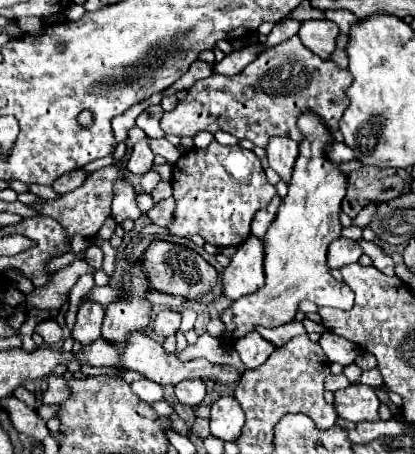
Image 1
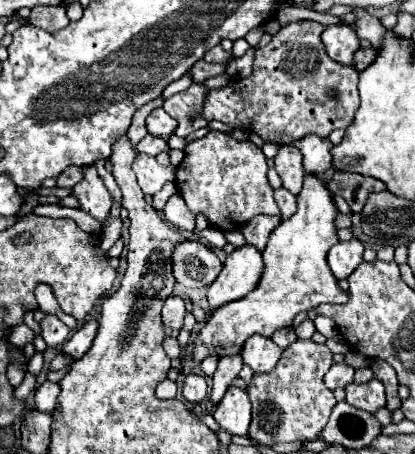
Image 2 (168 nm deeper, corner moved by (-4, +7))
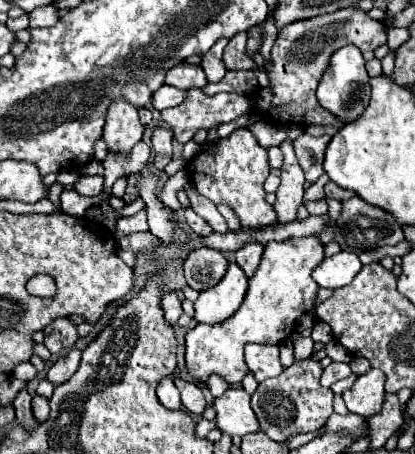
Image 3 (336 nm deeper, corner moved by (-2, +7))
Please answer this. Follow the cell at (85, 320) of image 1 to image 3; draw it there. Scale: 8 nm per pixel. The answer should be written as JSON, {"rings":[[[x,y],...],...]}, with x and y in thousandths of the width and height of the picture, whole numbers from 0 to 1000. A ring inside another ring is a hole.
{"rings":[[[183,762],[169,767],[169,775],[164,775],[154,789],[145,789],[145,793],[135,793],[135,797],[125,802],[125,811],[116,815],[111,833],[116,833],[120,841],[130,841],[135,850],[149,846],[149,841],[159,841],[159,837],[188,815],[193,784],[198,784],[198,771],[188,771]]]}

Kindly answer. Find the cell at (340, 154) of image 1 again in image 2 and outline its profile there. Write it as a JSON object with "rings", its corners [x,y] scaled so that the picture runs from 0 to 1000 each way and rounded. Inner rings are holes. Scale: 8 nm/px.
{"rings":[[[728,300],[723,308],[704,313],[733,344],[728,361],[733,361],[733,379],[737,383],[776,383],[800,366],[800,313],[790,304],[771,304],[771,300]]]}

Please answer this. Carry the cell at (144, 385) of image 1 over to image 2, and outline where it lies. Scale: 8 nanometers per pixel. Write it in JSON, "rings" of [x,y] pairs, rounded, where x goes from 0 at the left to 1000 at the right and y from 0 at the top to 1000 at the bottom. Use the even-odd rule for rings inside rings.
{"rings":[[[390,837],[376,855],[381,877],[424,877],[424,841],[419,837]]]}

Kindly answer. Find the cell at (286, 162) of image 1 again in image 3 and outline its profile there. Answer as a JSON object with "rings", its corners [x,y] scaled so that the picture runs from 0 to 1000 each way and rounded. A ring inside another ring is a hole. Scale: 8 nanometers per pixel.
{"rings":[[[684,308],[675,317],[675,330],[684,339],[684,361],[675,370],[680,405],[665,419],[670,441],[660,449],[660,463],[680,493],[713,485],[713,458],[728,449],[728,432],[733,432],[728,370],[723,370],[718,348],[708,344],[708,330],[699,322],[704,322],[699,308]]]}

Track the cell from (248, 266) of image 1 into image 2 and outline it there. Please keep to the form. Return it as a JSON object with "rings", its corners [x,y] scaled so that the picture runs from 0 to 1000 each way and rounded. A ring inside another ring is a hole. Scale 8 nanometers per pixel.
{"rings":[[[583,542],[549,559],[525,617],[501,630],[496,656],[506,683],[516,687],[607,643],[631,608],[631,590],[631,559],[612,542]]]}

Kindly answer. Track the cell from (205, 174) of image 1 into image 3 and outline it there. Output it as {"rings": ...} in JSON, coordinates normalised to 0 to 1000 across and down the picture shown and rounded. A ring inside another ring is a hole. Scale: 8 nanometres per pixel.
{"rings":[[[578,282],[578,286],[564,286],[549,304],[530,304],[516,326],[511,322],[492,322],[463,352],[448,357],[448,383],[458,388],[458,405],[487,427],[496,432],[506,445],[516,449],[545,449],[554,454],[583,485],[583,498],[598,498],[598,502],[612,502],[612,498],[646,498],[665,485],[665,467],[660,458],[641,445],[641,423],[631,414],[641,388],[651,383],[651,361],[646,361],[646,344],[641,344],[641,330],[617,313],[612,295],[598,286],[598,282]]]}

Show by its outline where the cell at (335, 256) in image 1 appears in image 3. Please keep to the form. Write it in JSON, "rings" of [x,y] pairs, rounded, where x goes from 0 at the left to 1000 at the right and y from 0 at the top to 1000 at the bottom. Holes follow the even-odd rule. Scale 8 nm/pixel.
{"rings":[[[824,551],[805,564],[781,568],[776,581],[757,590],[752,612],[766,621],[766,630],[810,639],[843,626],[858,599],[867,599],[867,590],[872,577],[863,573],[863,559],[853,551]]]}

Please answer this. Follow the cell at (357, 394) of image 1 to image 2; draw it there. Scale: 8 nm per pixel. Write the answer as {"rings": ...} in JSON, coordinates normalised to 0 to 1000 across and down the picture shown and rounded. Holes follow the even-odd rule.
{"rings":[[[896,833],[882,846],[839,846],[834,850],[834,885],[867,903],[901,912],[911,899],[920,899],[930,890],[925,846],[906,833]]]}

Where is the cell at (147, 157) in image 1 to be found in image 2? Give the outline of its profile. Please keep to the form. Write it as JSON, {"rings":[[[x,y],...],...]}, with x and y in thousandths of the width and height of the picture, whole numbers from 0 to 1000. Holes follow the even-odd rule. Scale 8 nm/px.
{"rings":[[[333,339],[323,352],[323,379],[333,392],[333,410],[347,427],[376,427],[390,419],[400,401],[424,396],[424,370],[419,366],[386,366],[376,348]]]}

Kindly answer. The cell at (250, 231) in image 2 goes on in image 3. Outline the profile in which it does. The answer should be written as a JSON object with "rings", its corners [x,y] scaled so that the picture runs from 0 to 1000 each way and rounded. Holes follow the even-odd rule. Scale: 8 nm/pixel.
{"rings":[[[617,529],[602,533],[602,537],[588,537],[578,551],[569,551],[569,577],[593,599],[598,612],[617,599],[627,568],[631,568],[631,551],[636,551],[636,542]]]}

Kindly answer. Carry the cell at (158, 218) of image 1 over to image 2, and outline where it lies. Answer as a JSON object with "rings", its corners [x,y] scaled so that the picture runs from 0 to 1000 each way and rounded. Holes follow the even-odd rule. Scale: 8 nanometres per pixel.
{"rings":[[[419,427],[400,458],[390,463],[395,471],[395,485],[410,489],[414,498],[429,498],[429,502],[443,502],[443,507],[467,507],[472,502],[472,485],[467,485],[467,471],[458,467],[458,458],[443,449],[443,436]]]}

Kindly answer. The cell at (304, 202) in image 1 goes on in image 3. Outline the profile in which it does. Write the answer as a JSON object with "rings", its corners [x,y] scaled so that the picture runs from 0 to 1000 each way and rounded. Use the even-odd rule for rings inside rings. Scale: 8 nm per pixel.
{"rings":[[[742,520],[742,524],[699,524],[684,533],[646,533],[636,542],[636,559],[631,559],[631,577],[622,599],[612,599],[612,608],[602,612],[602,630],[593,643],[588,665],[578,670],[578,678],[545,700],[540,709],[525,709],[516,718],[501,714],[472,714],[453,736],[448,736],[448,811],[453,819],[472,833],[496,841],[496,833],[506,824],[525,824],[535,828],[549,846],[578,846],[593,815],[593,797],[588,797],[588,762],[598,753],[617,753],[617,758],[675,758],[680,749],[694,744],[699,727],[708,722],[713,705],[747,687],[757,665],[761,665],[761,643],[766,643],[766,626],[757,626],[752,617],[752,595],[781,573],[781,537],[771,533],[766,520]]]}

